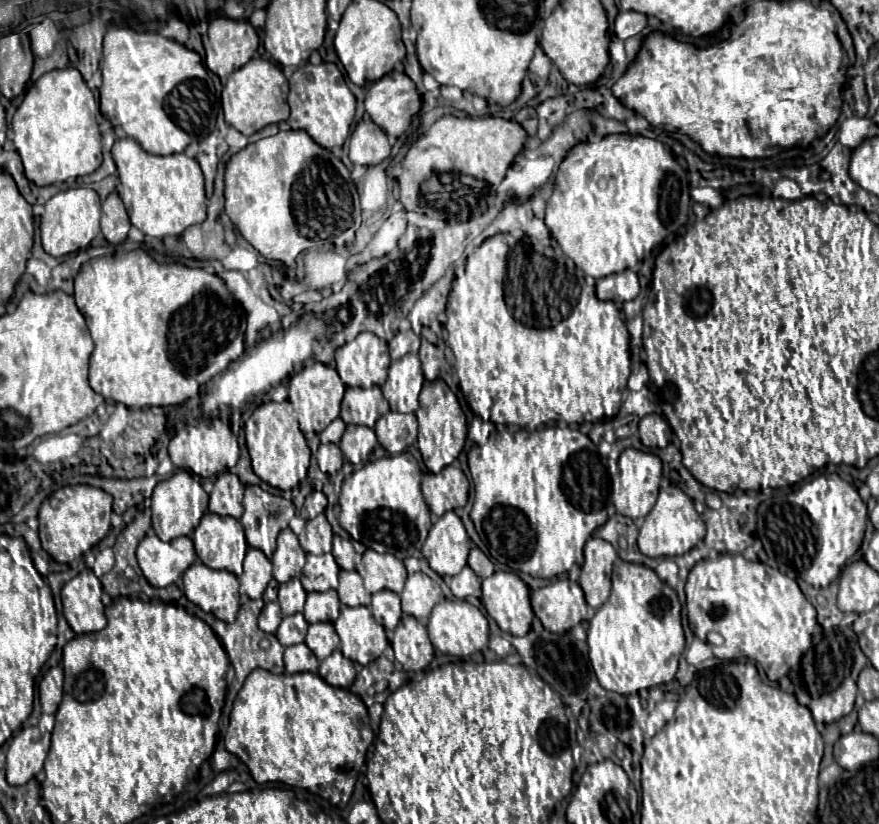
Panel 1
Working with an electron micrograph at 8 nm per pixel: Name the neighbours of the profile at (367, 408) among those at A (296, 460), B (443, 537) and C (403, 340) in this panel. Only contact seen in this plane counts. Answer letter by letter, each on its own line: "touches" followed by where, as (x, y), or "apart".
A: apart
B: apart
C: apart

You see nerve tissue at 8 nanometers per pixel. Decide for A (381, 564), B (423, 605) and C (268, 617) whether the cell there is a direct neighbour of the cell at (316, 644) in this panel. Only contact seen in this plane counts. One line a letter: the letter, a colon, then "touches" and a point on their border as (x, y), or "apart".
A: apart
B: apart
C: apart

